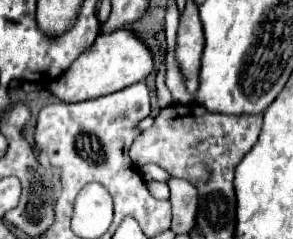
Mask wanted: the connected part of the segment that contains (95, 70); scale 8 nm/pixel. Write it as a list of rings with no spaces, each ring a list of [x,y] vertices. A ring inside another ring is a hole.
[[[120,30],[112,34],[102,34],[88,50],[84,50],[84,54],[76,58],[76,62],[72,62],[72,66],[56,82],[48,84],[46,90],[68,104],[86,102],[142,82],[152,72],[152,64],[154,62],[150,50],[142,44],[138,36],[134,36],[134,32]]]

